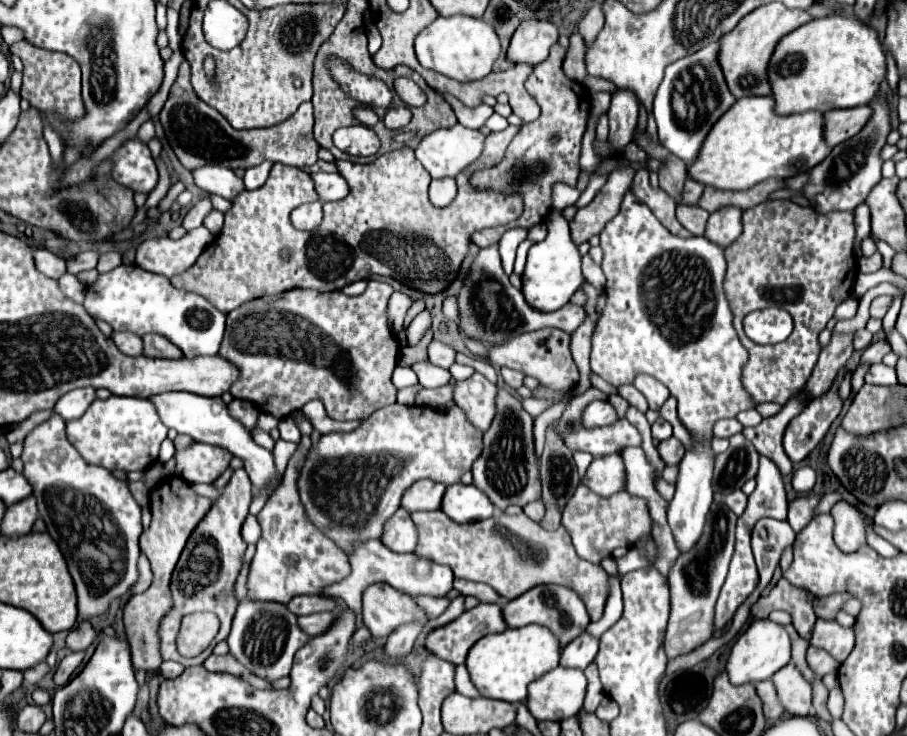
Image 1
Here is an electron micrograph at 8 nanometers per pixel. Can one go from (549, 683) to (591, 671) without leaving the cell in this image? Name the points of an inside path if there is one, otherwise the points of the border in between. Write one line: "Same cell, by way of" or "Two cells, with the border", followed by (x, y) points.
Two cells, with the border (583, 709), (584, 696), (586, 695), (587, 686), (587, 678), (584, 674), (584, 671)

